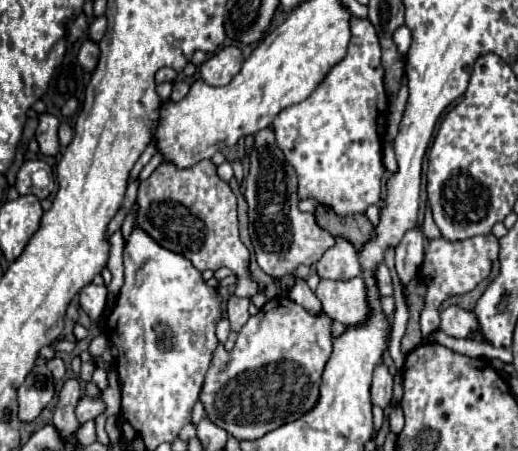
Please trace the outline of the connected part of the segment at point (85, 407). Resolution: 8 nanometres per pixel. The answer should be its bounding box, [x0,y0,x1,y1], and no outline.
[76,397,104,423]

